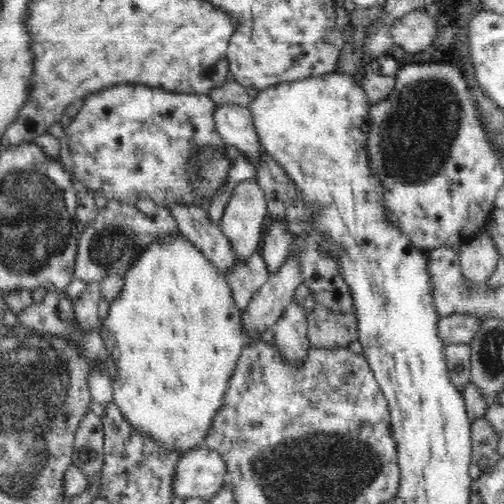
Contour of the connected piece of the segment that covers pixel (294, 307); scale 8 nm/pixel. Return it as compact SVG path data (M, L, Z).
M304 302L290 303L273 328L275 345L288 363L300 364L311 346Z

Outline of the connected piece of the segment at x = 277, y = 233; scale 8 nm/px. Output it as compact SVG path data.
M273 219L270 229L264 236L264 246L261 249L269 273L273 273L284 264L290 251L293 236L288 232L288 221Z

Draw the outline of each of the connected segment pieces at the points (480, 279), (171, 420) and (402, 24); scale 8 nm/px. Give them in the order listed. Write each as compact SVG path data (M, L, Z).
M486 230L461 243L459 251L460 271L468 283L484 283L500 260L500 251Z
M170 235L167 239L156 239L147 247L143 248L138 256L131 262L127 268L124 279L124 286L120 294L109 302L108 315L106 320L102 321L100 327L100 336L104 341L104 348L109 354L109 358L105 360L107 374L109 374L112 383L113 401L119 408L121 416L124 416L127 424L132 425L134 429L138 429L144 435L150 435L156 443L160 443L160 447L168 449L168 451L178 451L178 453L190 452L194 447L202 447L203 440L209 431L212 419L219 411L223 403L224 393L227 391L227 382L233 373L238 357L240 356L242 347L248 342L248 335L243 332L242 311L236 306L236 301L232 296L232 289L228 288L226 283L227 273L218 271L209 260L204 257L200 249L182 235Z
M426 10L407 12L390 28L389 37L406 53L419 53L431 47L440 24L438 14Z

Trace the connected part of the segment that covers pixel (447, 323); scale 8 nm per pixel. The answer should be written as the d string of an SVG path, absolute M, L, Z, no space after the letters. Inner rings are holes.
M457 313L439 317L438 333L445 345L469 344L481 326L481 320L474 315Z

